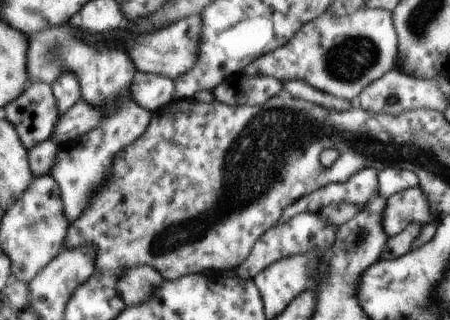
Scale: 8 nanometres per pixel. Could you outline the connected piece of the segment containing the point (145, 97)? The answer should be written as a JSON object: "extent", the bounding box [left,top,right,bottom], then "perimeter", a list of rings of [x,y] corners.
{"extent":[129,71,177,113],"perimeter":[[[142,71],[137,72],[129,88],[133,99],[151,113],[160,111],[161,108],[170,104],[174,100],[174,95],[177,94],[176,90],[170,77]]]}

